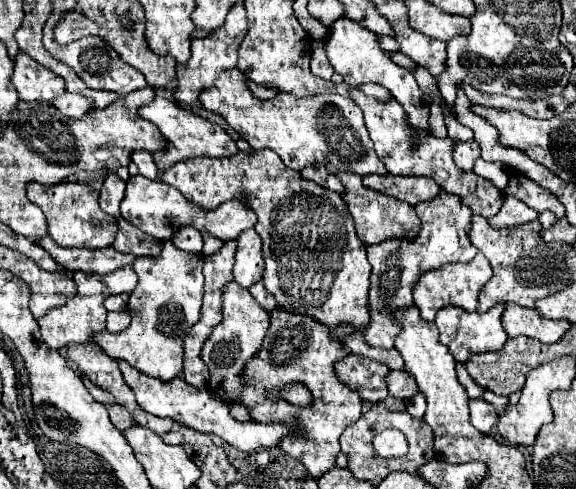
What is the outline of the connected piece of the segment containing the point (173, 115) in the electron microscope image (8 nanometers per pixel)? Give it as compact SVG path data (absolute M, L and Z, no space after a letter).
M156 96L150 104L142 106L138 110L140 116L144 116L146 120L150 120L152 124L158 126L158 130L162 132L162 136L168 140L168 150L164 152L158 152L154 154L154 160L158 164L158 170L166 170L170 168L172 164L180 162L180 160L188 160L188 158L194 158L194 156L210 156L210 158L224 158L224 156L234 156L238 154L238 146L236 146L236 140L232 140L232 136L216 126L216 124L210 124L210 120L194 114L192 110L188 108L182 108L178 106L176 102L172 100L166 100L162 96Z

